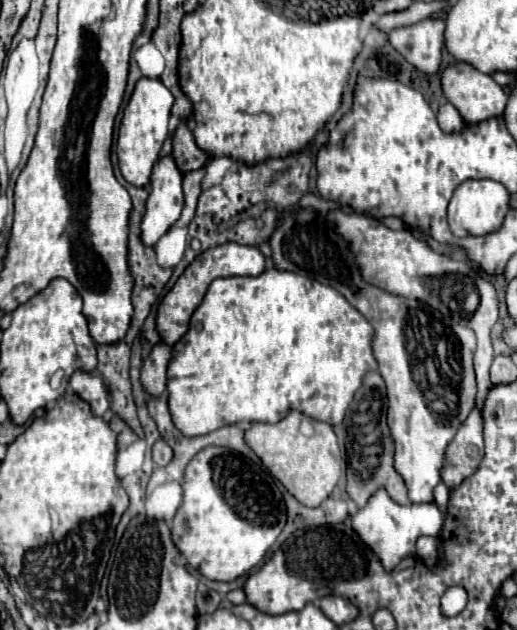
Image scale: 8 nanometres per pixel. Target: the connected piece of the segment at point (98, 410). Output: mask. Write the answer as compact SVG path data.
M75 371L69 381L69 389L73 389L81 399L85 399L95 415L103 415L111 405L105 381L95 373Z

